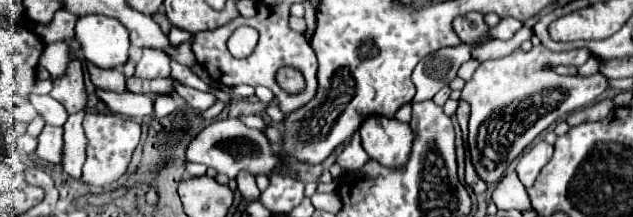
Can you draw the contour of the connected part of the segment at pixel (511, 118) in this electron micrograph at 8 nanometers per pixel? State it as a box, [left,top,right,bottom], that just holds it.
[462,46,608,184]

